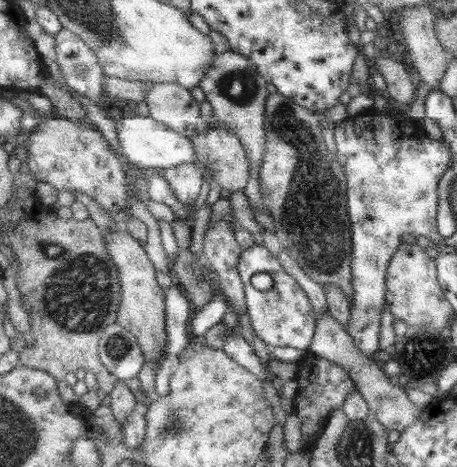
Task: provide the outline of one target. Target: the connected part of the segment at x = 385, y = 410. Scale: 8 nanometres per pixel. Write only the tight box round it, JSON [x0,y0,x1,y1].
[308,310,422,432]

